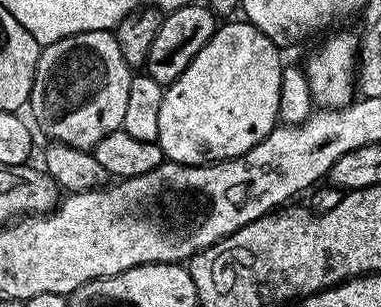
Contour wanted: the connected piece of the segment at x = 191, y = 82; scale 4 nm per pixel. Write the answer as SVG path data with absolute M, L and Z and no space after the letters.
M237 22L222 23L215 35L207 42L207 46L203 46L203 50L199 50L199 54L195 54L191 66L187 66L187 70L183 70L183 74L179 74L179 78L175 78L175 82L164 89L162 106L159 111L157 143L165 151L166 161L174 164L208 164L219 160L230 160L236 156L247 154L247 150L251 150L251 146L263 142L263 138L267 138L267 134L271 134L274 128L278 127L279 86L281 85L281 69L283 67L283 59L281 60L280 54L277 53L280 52L278 45L273 44L271 38L263 35L253 24L248 22L233 23Z

